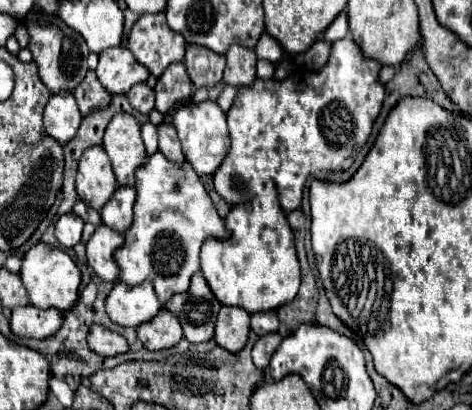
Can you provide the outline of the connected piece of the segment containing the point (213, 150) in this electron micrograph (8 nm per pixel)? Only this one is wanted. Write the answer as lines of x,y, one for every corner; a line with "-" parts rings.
205,100
199,104
193,102
185,102
179,108
173,110
171,114
171,124
179,134
181,140
181,148
185,154
185,160
193,166
193,170
197,170
199,176
205,174
213,174
221,160
227,154
227,122
225,122
225,112
217,106
217,102
213,100

